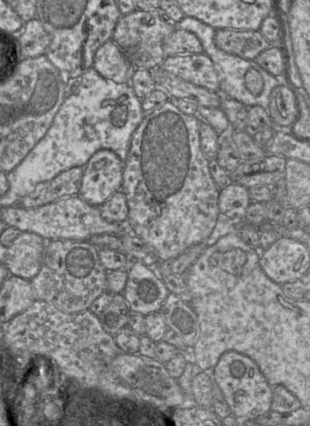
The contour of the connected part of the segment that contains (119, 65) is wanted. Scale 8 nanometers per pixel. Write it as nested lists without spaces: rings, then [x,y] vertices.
[[[107,40],[97,49],[92,67],[115,83],[130,83],[137,69],[112,40]]]

